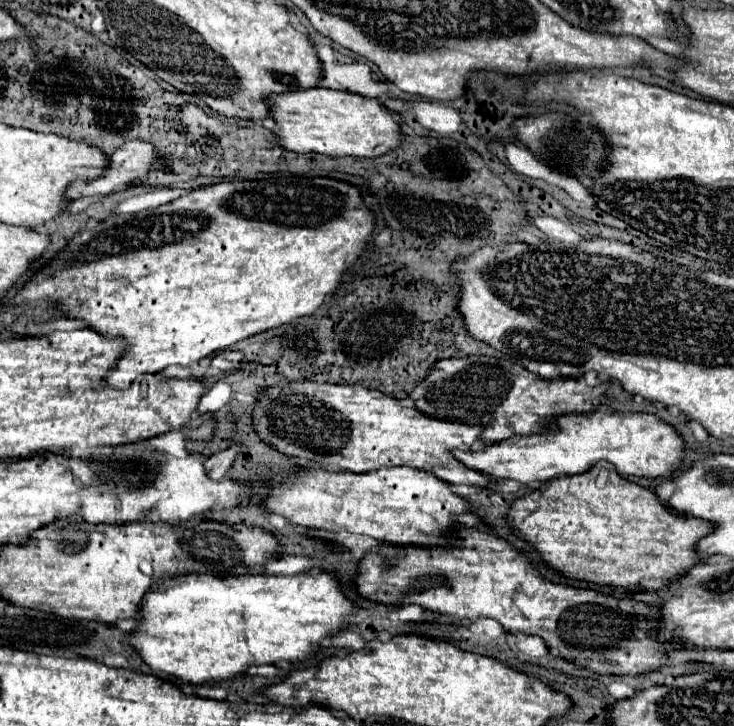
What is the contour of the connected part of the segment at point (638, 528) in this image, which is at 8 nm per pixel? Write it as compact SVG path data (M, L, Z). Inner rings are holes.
M597 463L581 475L557 477L549 483L551 485L515 501L509 511L509 521L519 537L533 543L541 557L567 577L611 587L639 587L643 579L671 581L683 577L693 565L701 563L695 543L711 533L711 525L703 519L671 511L651 489L627 481L615 471L615 467L611 467L611 463Z

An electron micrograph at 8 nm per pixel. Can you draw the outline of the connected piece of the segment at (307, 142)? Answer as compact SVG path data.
M317 87L309 91L273 95L269 105L273 119L277 121L273 133L281 139L285 149L295 153L323 153L331 157L379 157L391 151L391 147L403 139L401 123L379 99Z

